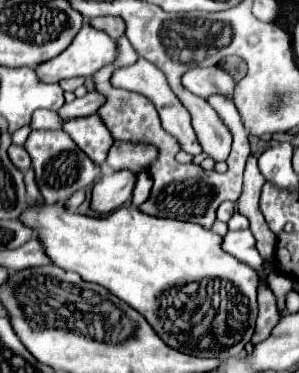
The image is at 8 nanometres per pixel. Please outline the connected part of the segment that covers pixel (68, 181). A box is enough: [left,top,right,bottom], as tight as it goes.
[25,131,101,203]

